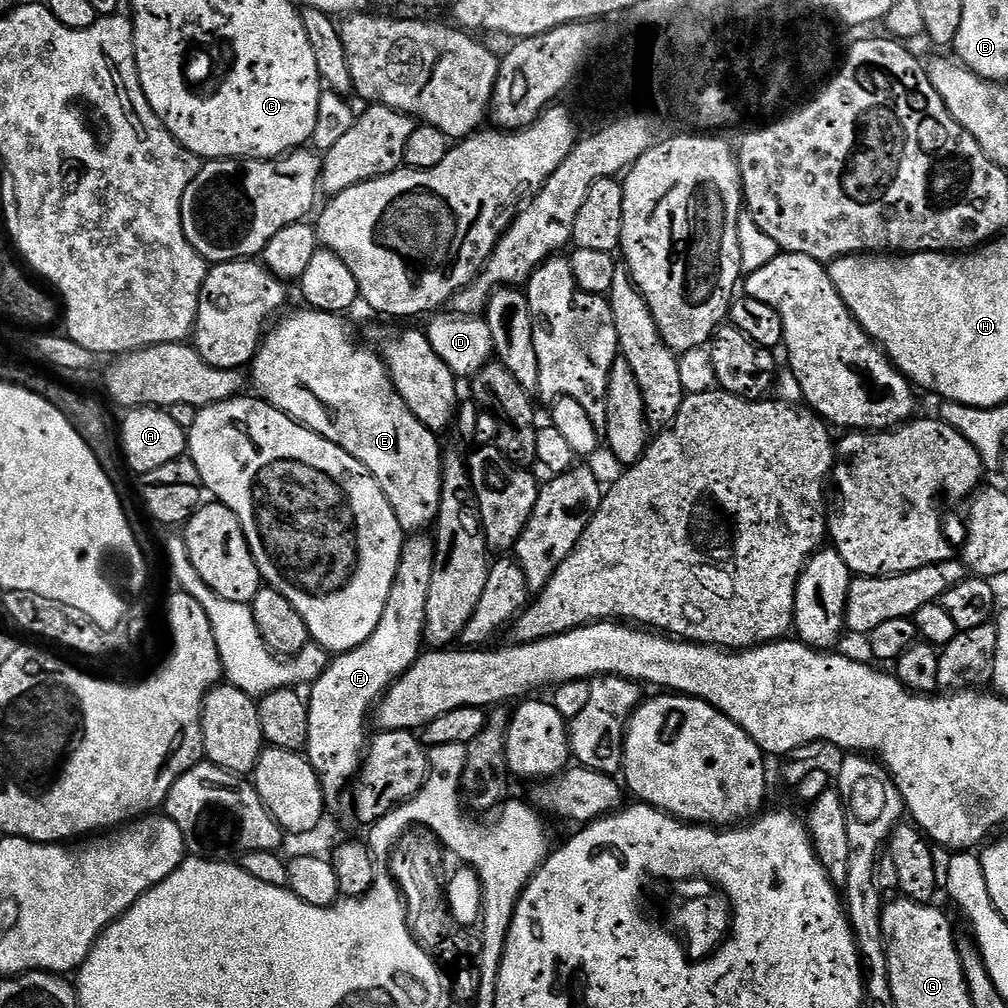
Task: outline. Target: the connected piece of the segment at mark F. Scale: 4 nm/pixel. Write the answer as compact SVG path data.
M412 534L404 541L404 552L400 555L396 581L390 586L390 598L386 598L386 610L382 610L382 622L370 634L362 646L349 652L339 653L325 668L324 673L311 685L312 696L307 697L310 714L310 734L306 755L312 768L320 776L324 795L329 801L336 800L349 787L350 781L359 773L364 759L366 745L370 740L370 717L381 696L400 679L422 654L424 643L424 622L426 620L426 598L430 598L430 577L434 574L436 545L431 535Z

